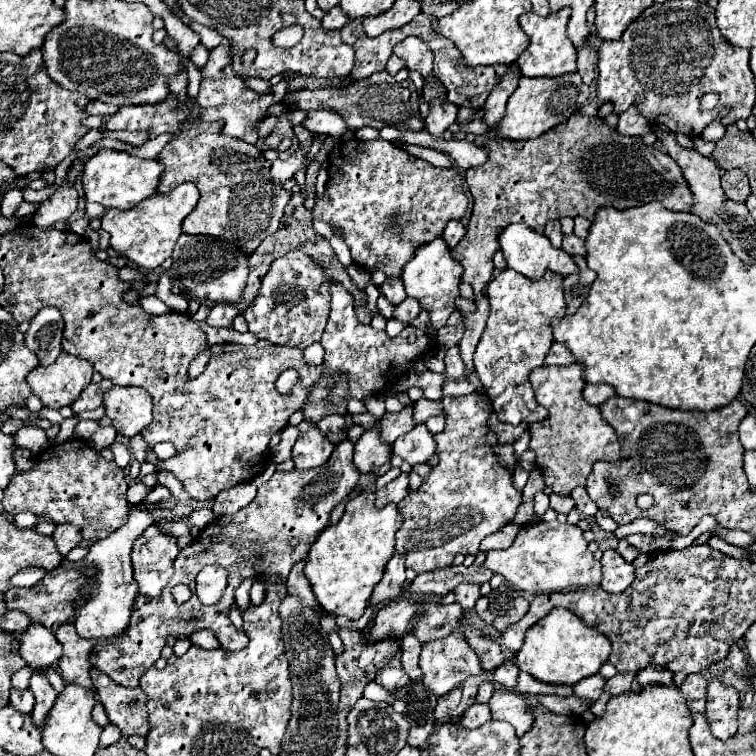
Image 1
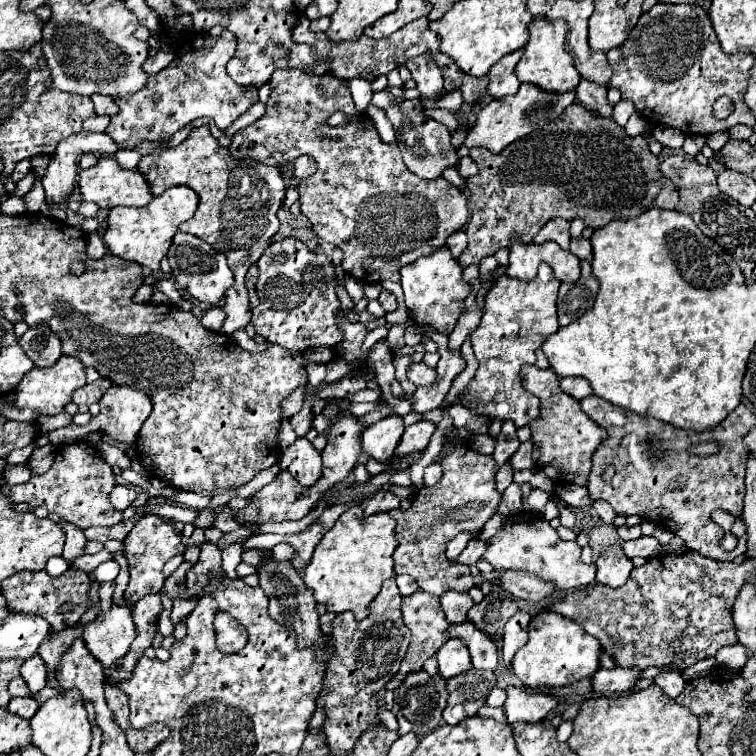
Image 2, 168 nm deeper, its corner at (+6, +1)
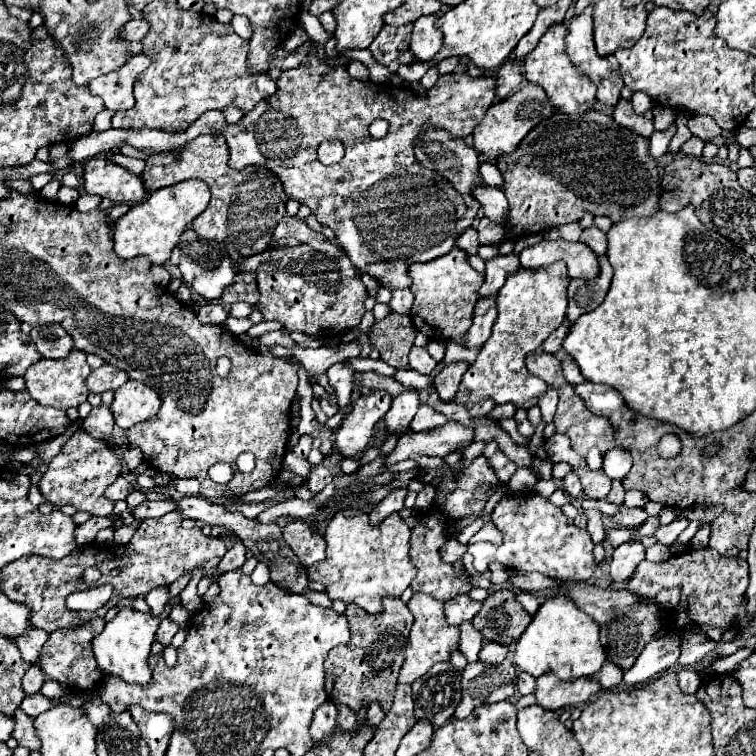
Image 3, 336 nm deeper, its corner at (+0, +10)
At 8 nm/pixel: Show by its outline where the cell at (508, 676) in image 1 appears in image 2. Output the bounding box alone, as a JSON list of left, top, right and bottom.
[502,611,532,667]

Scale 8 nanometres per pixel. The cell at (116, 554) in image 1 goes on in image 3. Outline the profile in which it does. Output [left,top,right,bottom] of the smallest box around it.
[92,608,160,684]

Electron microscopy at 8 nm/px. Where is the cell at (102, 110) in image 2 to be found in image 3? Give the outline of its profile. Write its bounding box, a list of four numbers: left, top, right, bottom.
[88,62,142,112]

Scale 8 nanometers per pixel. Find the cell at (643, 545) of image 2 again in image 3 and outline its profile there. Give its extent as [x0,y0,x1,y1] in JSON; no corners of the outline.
[654,516,688,546]

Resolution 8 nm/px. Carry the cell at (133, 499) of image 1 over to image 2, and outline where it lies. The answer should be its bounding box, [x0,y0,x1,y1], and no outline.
[110,485,136,511]

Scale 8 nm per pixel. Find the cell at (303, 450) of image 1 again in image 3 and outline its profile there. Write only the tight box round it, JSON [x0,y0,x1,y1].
[306,464,332,494]

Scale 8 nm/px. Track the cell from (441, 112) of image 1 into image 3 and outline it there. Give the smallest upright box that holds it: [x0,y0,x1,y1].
[410,15,442,62]

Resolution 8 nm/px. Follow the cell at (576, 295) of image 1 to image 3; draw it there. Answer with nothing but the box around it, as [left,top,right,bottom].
[566,256,612,322]

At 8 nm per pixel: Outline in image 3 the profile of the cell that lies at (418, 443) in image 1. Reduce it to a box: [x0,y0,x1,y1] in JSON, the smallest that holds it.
[410,406,446,432]

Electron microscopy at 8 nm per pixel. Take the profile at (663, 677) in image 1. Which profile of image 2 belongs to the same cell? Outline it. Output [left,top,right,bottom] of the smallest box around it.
[654,671,686,699]

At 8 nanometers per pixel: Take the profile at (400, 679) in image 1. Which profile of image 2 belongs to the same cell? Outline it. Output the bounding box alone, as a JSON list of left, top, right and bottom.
[396,671,448,737]

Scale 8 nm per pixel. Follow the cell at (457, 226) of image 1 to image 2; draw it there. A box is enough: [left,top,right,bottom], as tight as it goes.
[446,231,468,259]

